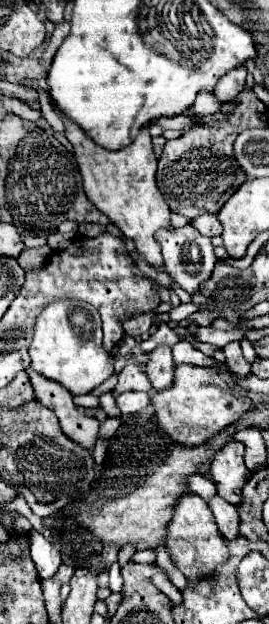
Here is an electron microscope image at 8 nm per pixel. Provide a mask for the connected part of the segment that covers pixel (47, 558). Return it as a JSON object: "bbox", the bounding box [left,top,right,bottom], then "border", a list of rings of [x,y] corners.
{"bbox":[29,530,61,578],"border":[[[31,530],[29,536],[31,536],[31,546],[33,546],[31,556],[33,556],[33,562],[39,576],[41,578],[51,578],[57,572],[59,564],[61,564],[59,552],[37,530]]]}

